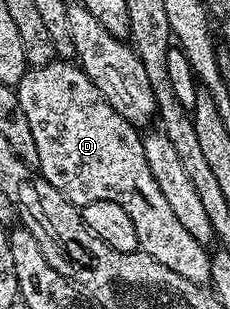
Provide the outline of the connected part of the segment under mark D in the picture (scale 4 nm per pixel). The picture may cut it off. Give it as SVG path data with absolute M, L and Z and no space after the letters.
M57 60L45 66L29 69L28 73L24 75L23 80L20 81L16 95L22 104L22 112L26 112L26 120L30 124L30 132L34 132L34 148L36 149L34 158L35 161L40 161L38 172L42 177L50 184L54 184L54 188L58 188L58 192L62 192L62 196L66 196L66 200L74 203L78 208L90 204L94 200L114 200L114 204L119 204L130 215L130 221L134 223L134 232L138 232L138 244L143 253L149 254L154 260L158 260L158 264L166 264L166 268L170 268L170 272L178 272L178 276L190 280L195 286L207 287L211 283L212 273L210 272L210 264L212 259L209 251L204 251L207 250L205 243L200 242L194 236L190 236L190 232L186 232L186 228L182 228L182 223L178 220L178 216L174 216L173 210L170 209L170 203L166 201L166 196L162 196L161 190L158 189L158 180L154 180L153 174L150 173L150 164L146 164L146 152L144 151L144 139L141 131L137 127L131 126L102 97L96 85L84 75L84 71L80 69L79 65L73 64L68 60Z

